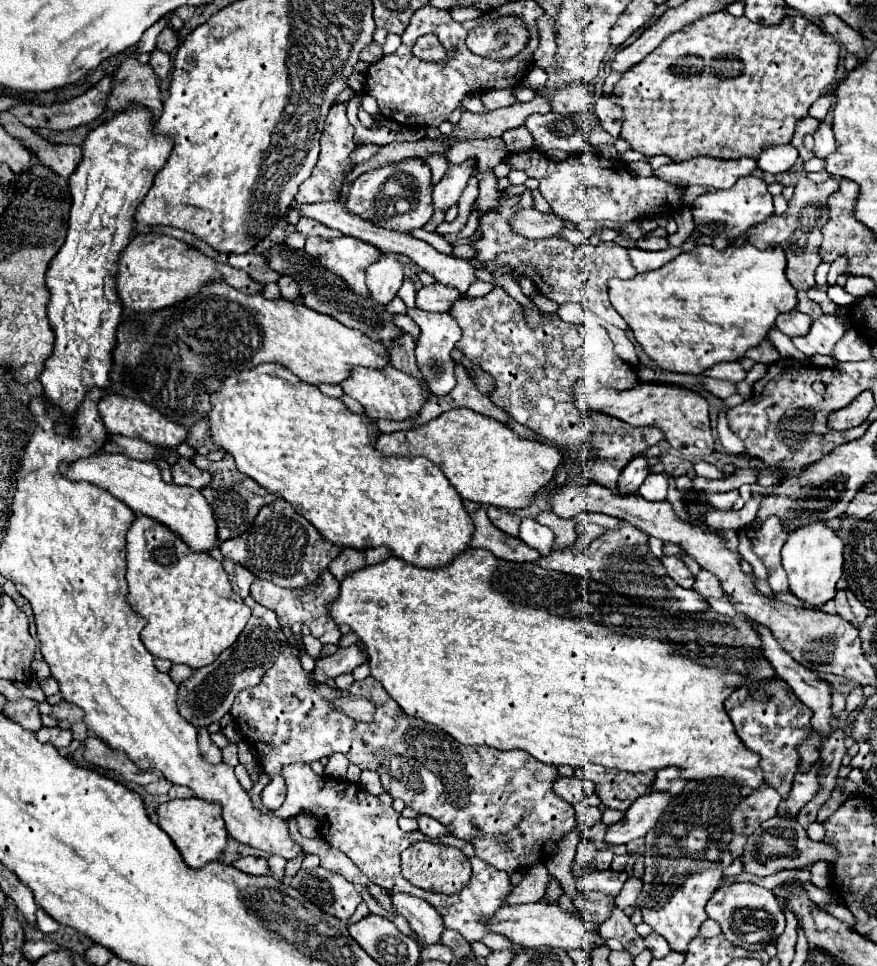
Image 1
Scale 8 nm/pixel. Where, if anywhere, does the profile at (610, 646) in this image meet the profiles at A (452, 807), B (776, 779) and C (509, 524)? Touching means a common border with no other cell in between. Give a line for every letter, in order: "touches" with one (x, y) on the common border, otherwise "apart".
A: touches (450, 734)
B: touches (735, 729)
C: apart

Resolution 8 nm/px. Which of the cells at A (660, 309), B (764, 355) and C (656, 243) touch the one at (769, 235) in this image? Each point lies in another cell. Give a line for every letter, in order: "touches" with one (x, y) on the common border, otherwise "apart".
A: touches (785, 260)
B: apart
C: apart

